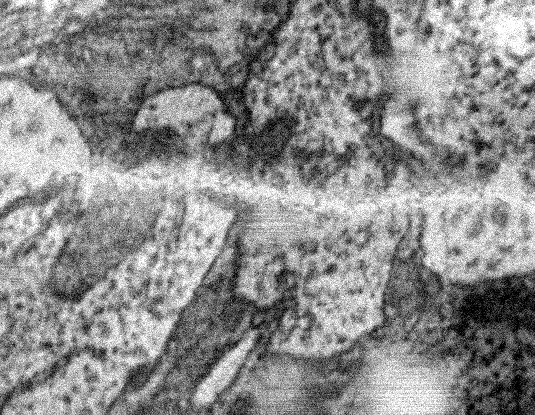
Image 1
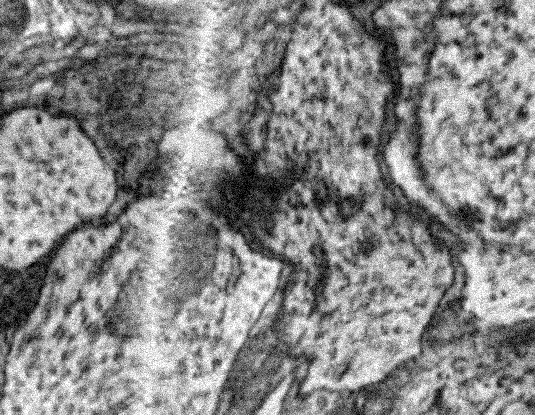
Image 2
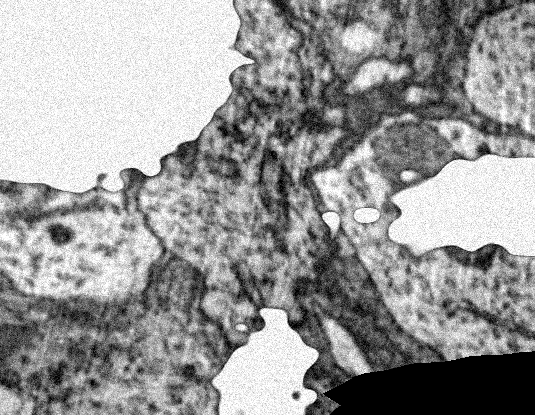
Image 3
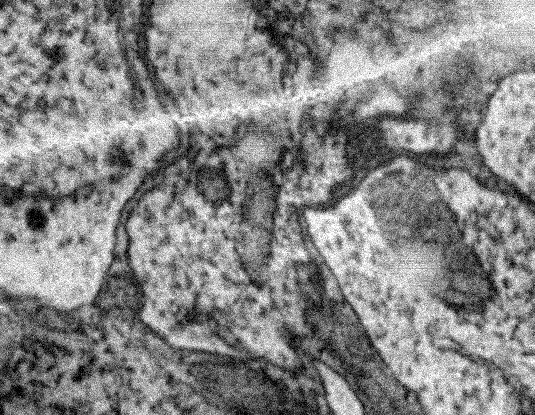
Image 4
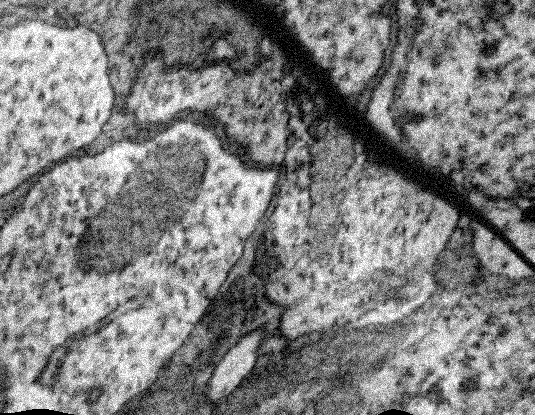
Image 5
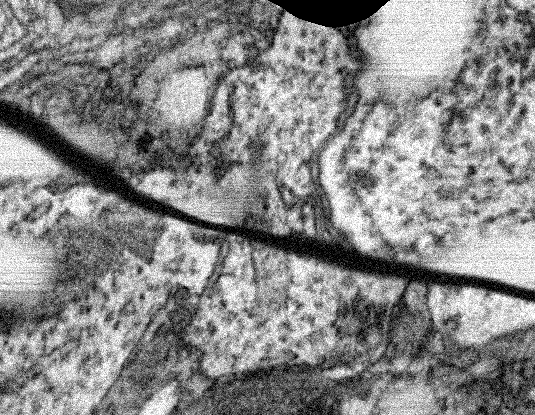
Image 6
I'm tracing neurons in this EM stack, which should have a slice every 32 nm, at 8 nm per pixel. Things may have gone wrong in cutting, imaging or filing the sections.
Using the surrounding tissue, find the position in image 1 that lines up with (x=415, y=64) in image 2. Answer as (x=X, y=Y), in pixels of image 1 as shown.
(x=405, y=32)

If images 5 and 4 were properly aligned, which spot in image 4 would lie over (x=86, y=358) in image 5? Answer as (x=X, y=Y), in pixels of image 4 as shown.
(x=484, y=389)

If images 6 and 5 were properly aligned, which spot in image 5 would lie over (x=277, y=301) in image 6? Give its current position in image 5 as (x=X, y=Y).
(x=327, y=245)

